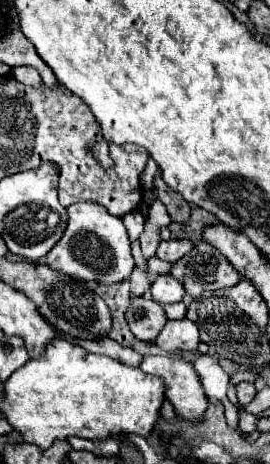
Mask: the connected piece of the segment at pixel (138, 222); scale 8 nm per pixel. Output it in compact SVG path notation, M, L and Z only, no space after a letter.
M134 210L134 212L126 214L126 216L122 216L122 220L126 222L126 228L130 228L130 240L132 242L138 240L140 234L142 234L142 230L144 230L144 216Z

